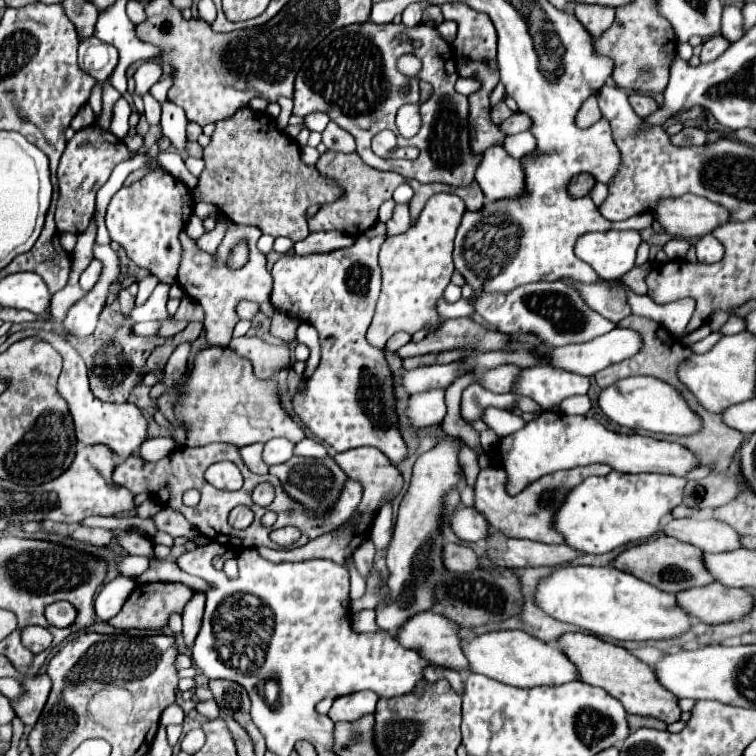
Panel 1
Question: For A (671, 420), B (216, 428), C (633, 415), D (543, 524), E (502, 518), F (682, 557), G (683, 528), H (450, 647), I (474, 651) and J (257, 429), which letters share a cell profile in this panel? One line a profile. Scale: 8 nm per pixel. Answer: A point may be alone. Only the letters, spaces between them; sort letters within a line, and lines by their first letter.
A C
B J
D E
F
G
H
I

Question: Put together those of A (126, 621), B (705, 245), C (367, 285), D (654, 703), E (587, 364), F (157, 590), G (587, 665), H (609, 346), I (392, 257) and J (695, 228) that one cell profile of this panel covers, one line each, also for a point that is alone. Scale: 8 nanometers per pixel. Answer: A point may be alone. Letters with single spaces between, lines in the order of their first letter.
A F
B
C
D G
E H
I
J

